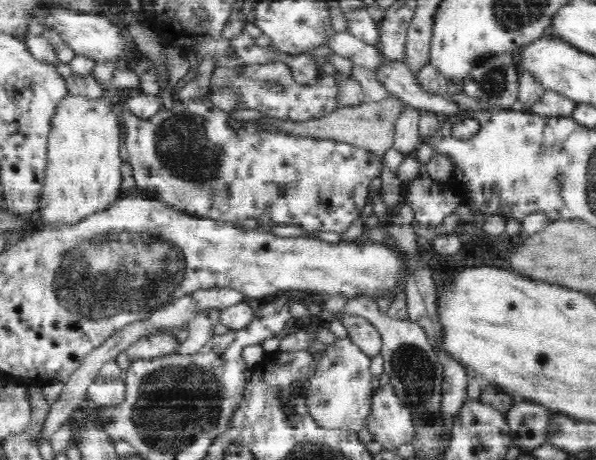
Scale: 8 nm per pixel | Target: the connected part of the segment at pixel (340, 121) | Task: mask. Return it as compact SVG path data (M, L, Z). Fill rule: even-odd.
M387 96L379 101L366 101L354 107L345 107L323 118L307 122L293 122L283 119L263 119L241 121L239 127L253 127L261 133L281 133L287 137L307 138L313 140L329 140L365 148L383 157L387 150L393 148L394 128L399 116L409 108L408 104L398 96Z

